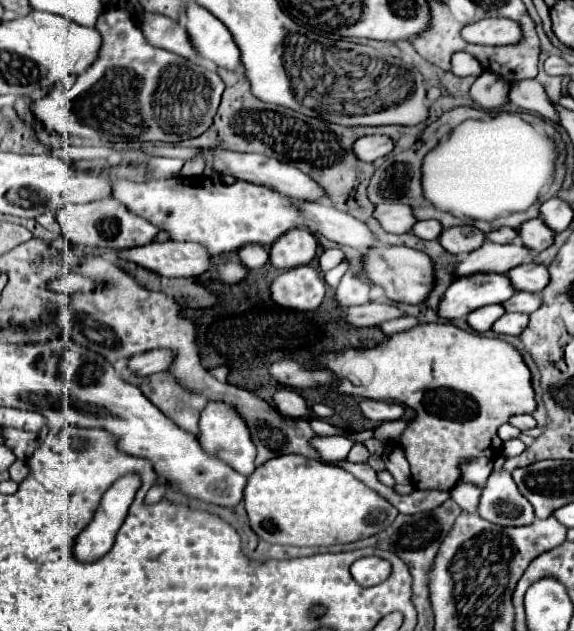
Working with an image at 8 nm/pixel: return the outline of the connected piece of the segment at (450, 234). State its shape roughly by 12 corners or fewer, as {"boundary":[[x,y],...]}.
{"boundary":[[475,226],[447,228],[441,246],[463,258],[485,242]]}

